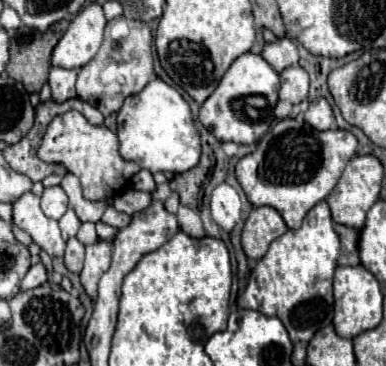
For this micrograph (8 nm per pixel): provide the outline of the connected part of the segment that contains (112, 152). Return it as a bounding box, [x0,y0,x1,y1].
[39,110,139,200]

